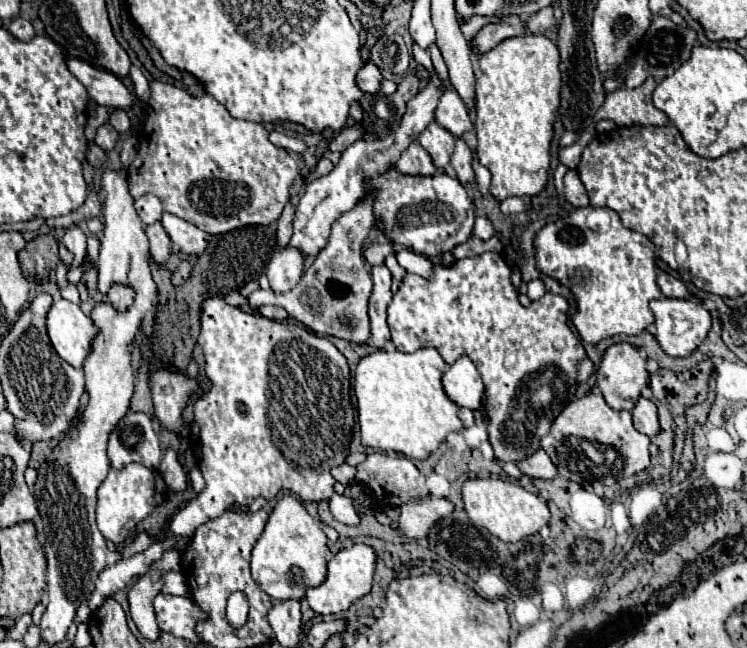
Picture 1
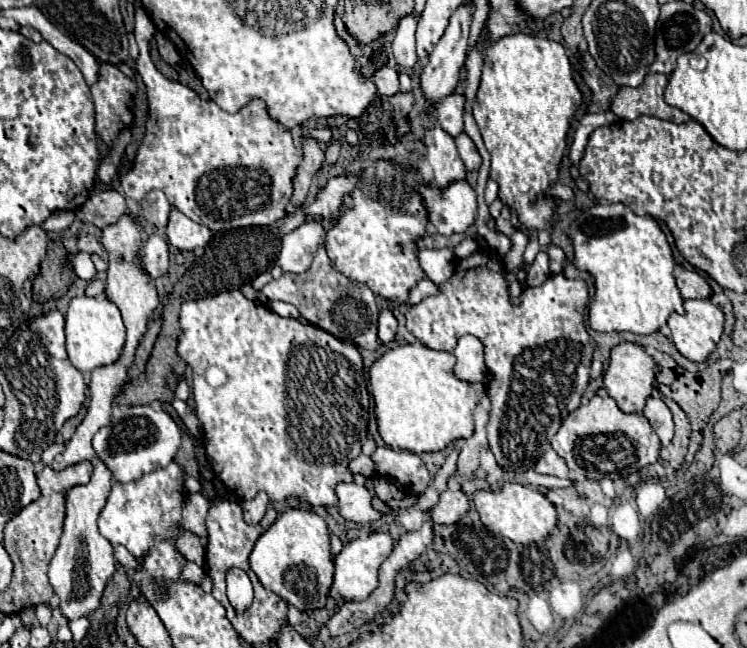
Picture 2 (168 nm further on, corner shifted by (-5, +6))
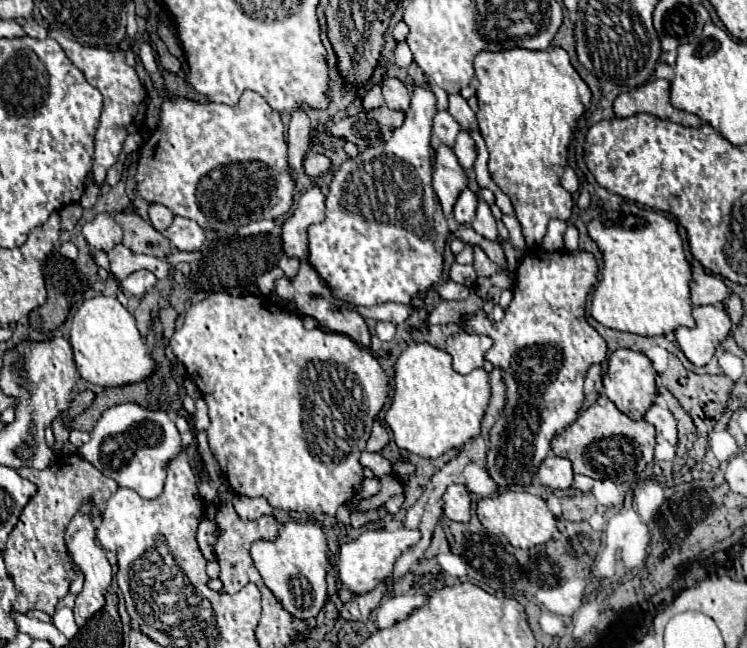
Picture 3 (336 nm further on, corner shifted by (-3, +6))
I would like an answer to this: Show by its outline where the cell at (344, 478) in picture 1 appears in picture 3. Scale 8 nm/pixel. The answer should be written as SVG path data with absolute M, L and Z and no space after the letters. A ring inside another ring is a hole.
M363 451L361 455L361 465L363 467L369 467L375 477L383 477L383 475L389 475L393 473L393 463L389 459L385 459L381 453L369 453L369 451Z

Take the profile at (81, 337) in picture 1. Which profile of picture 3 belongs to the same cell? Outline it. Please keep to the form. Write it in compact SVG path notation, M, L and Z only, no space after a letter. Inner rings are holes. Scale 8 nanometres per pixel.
M97 295L79 307L71 325L71 347L79 375L101 387L133 385L151 377L157 369L135 317L115 297Z

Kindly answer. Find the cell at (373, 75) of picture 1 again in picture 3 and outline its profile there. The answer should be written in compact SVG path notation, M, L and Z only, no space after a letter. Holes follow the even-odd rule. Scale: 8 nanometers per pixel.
M387 77L383 81L383 95L385 95L385 103L389 109L407 111L411 107L411 93L399 79Z

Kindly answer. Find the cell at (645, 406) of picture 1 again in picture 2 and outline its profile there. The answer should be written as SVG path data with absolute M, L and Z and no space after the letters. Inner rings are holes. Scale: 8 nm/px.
M649 397L645 403L645 409L643 409L643 415L647 417L651 427L659 435L661 445L667 445L673 437L673 419L671 419L671 411L663 403L663 399Z

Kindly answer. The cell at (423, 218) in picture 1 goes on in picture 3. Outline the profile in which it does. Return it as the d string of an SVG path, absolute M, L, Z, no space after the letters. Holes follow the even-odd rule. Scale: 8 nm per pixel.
M465 189L457 203L455 203L455 209L453 209L453 215L455 215L455 221L457 223L471 223L473 217L475 217L475 209L477 209L477 195L469 189Z

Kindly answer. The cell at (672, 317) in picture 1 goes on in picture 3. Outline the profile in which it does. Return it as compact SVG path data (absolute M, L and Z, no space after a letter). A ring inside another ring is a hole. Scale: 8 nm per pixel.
M717 305L693 307L693 317L697 325L693 329L679 327L675 337L685 357L693 365L703 367L711 361L715 349L727 339L731 331L731 319L725 309Z

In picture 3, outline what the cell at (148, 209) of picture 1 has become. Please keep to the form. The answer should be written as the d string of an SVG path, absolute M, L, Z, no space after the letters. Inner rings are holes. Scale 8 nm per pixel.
M153 203L151 207L149 207L149 219L151 219L151 223L153 223L153 227L157 229L157 231L165 231L169 225L171 225L171 221L173 221L173 213L165 207L165 205L159 205L159 203Z

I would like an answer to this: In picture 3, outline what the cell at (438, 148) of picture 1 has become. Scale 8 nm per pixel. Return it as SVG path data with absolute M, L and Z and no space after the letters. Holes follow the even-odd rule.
M439 145L435 155L435 169L433 169L433 189L449 221L453 219L453 205L465 187L467 187L467 177L461 165L457 163L457 157L449 147Z

